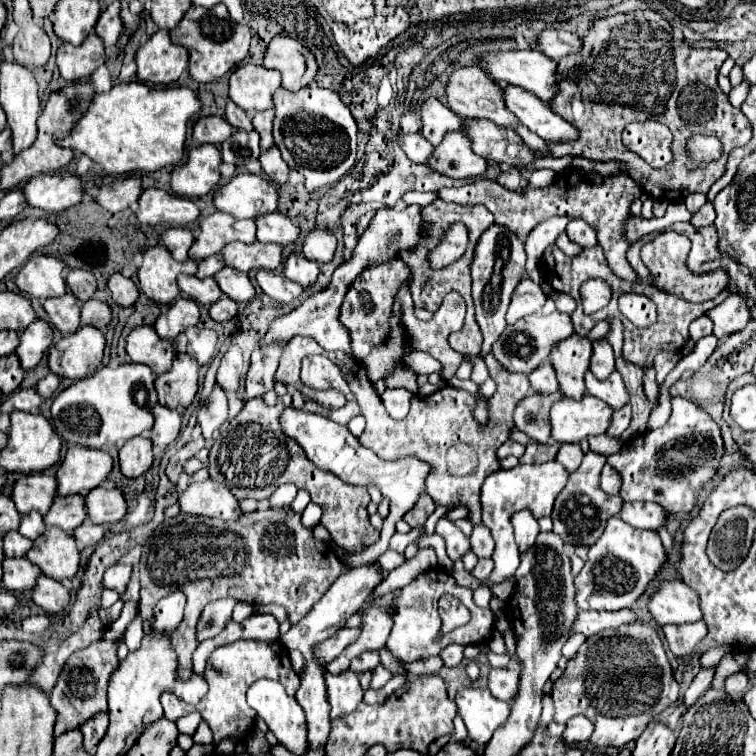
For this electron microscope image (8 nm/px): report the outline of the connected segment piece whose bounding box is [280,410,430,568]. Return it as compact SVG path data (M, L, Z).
M286 410L280 418L282 418L284 432L304 448L308 460L312 460L320 470L336 474L346 484L354 484L354 486L374 484L390 500L390 513L384 520L378 541L360 554L350 553L345 559L345 564L350 568L375 562L378 556L388 549L390 538L396 531L396 522L402 520L402 516L416 504L418 496L424 492L424 478L426 478L430 466L416 458L384 462L372 450L364 448L360 444L360 440L356 436L352 436L346 426L337 424L322 415L304 412L304 410Z

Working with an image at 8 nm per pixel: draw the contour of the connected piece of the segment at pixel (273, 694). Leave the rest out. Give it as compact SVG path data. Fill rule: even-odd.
M258 680L248 690L248 704L258 712L260 718L268 724L268 728L274 732L278 742L286 746L294 754L304 754L308 750L308 728L306 728L306 716L300 704L284 692L284 686L274 680Z

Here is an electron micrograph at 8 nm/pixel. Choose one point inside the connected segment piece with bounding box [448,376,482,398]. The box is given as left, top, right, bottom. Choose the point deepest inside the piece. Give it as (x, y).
(468, 385)

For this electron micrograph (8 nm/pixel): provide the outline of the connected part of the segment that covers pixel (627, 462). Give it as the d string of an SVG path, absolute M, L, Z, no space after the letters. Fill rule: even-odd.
M672 398L672 414L666 422L666 426L658 430L648 430L642 436L626 442L622 450L614 456L608 456L608 464L622 476L622 488L620 496L624 502L632 500L650 500L660 502L666 512L692 512L696 506L700 490L720 476L720 462L724 450L724 440L720 436L720 426L712 420L710 414L706 414L698 404L686 400L686 398ZM696 440L696 466L668 466L664 450L670 450L674 446L686 446ZM698 450L704 450L700 454Z

